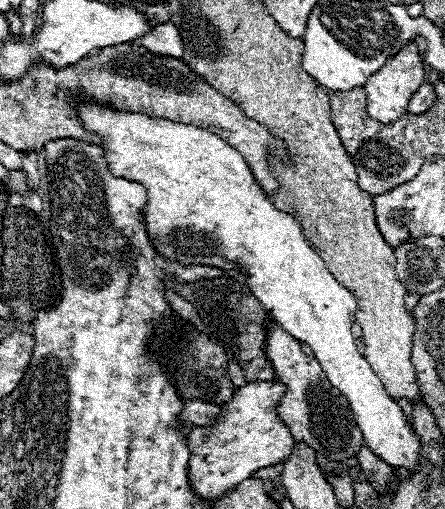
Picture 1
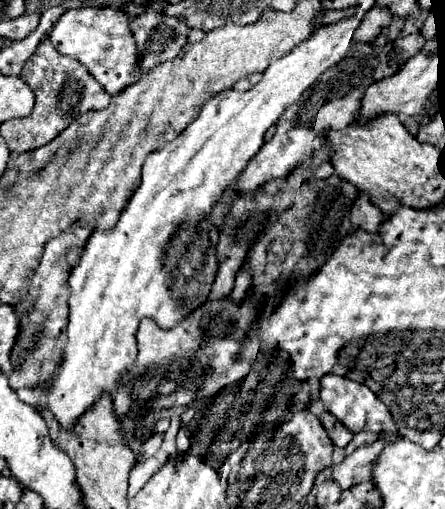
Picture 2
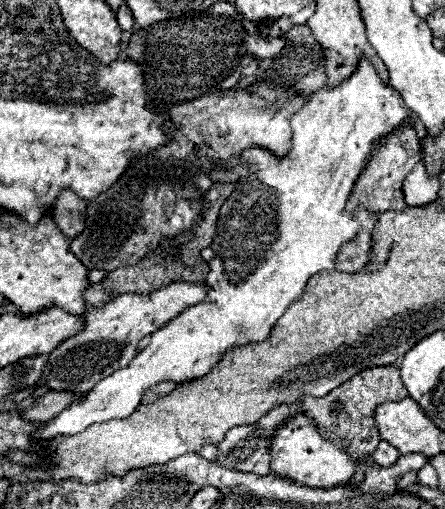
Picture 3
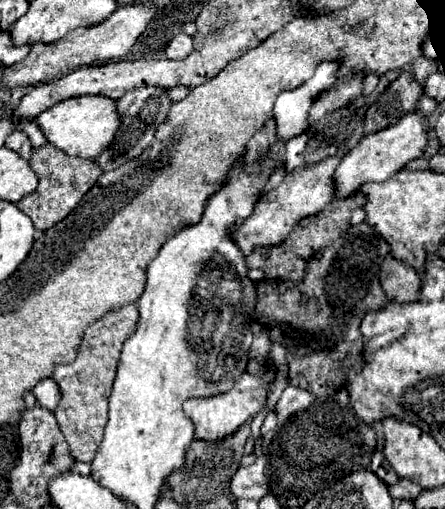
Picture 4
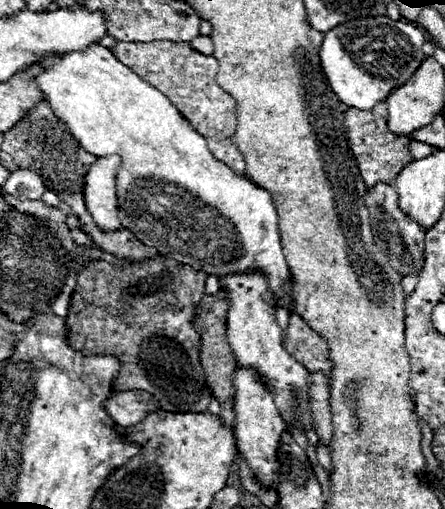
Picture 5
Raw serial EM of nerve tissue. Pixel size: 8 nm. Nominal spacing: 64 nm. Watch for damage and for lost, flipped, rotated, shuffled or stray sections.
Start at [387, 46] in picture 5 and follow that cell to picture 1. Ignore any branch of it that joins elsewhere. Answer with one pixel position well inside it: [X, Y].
[351, 33]

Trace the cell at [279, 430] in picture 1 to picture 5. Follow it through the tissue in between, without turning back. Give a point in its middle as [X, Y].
[185, 458]

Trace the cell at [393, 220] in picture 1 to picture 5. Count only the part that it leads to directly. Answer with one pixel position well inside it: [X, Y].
[423, 186]

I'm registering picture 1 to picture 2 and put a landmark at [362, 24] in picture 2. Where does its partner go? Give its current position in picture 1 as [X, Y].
[373, 447]

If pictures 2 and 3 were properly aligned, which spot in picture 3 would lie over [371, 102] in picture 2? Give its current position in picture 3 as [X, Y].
[47, 337]

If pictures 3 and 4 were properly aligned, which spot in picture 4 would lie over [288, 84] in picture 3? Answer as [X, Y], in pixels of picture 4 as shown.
[205, 456]

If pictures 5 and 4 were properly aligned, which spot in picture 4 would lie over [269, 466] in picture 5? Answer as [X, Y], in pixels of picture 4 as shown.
[393, 140]

